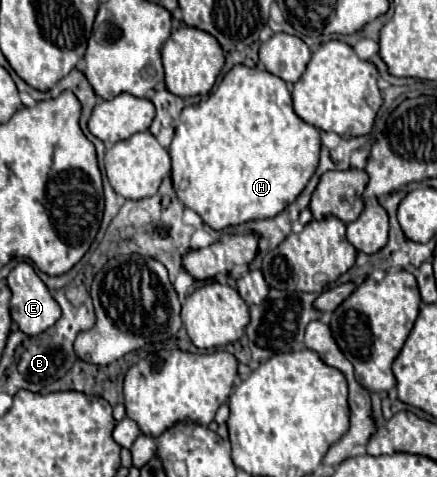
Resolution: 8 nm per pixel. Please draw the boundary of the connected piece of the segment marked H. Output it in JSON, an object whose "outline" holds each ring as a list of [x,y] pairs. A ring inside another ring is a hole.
{"outline":[[[239,64],[227,72],[207,100],[183,108],[169,148],[173,162],[171,180],[177,198],[187,208],[195,210],[213,230],[223,230],[249,220],[273,218],[287,208],[313,176],[319,164],[319,148],[319,130],[295,114],[287,84],[267,70]]]}

